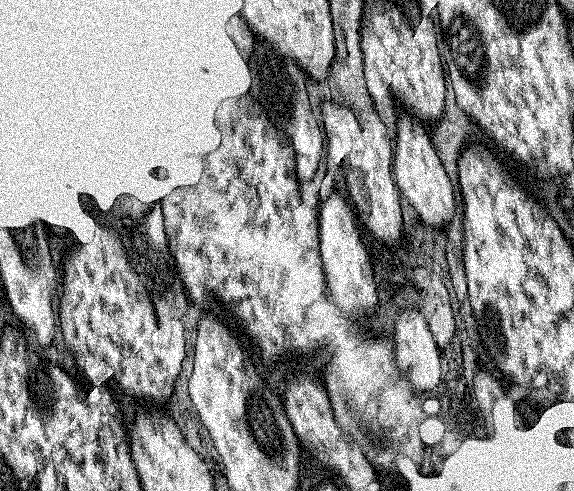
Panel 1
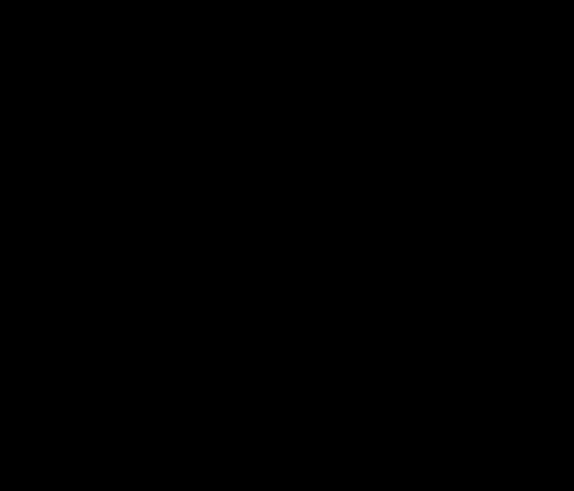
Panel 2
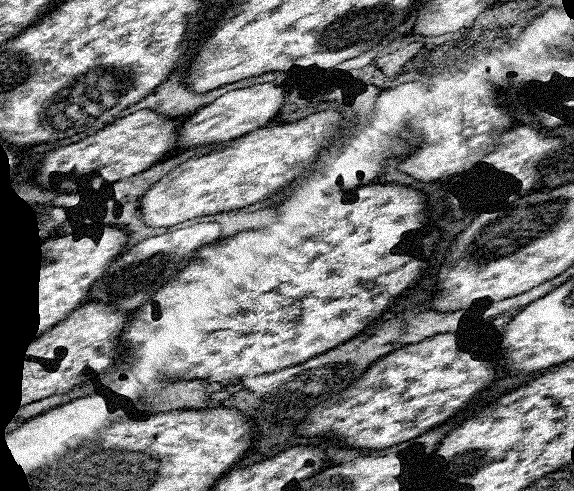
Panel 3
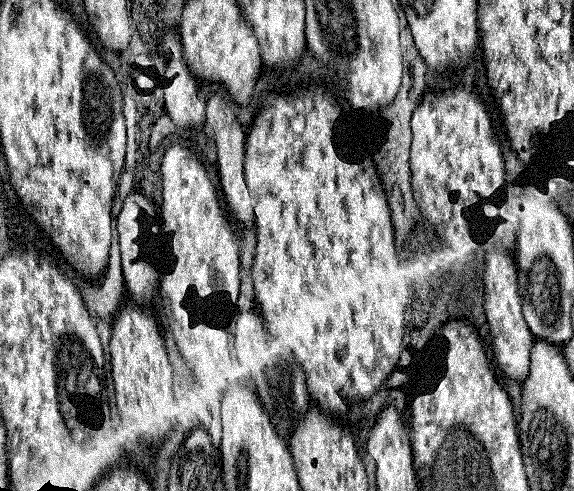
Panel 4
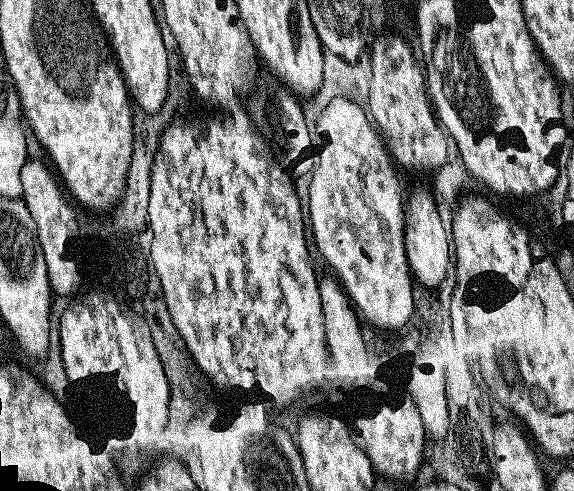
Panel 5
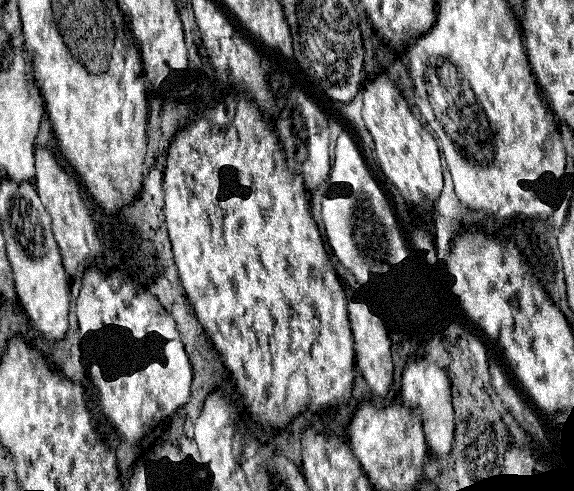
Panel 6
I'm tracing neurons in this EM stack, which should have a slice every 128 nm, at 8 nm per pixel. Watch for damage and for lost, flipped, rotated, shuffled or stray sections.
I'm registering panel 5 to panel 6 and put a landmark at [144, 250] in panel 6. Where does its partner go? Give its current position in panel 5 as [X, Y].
[128, 272]

